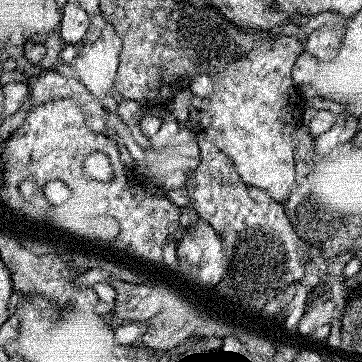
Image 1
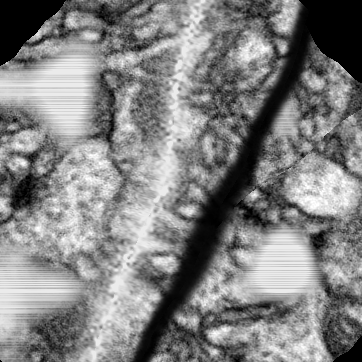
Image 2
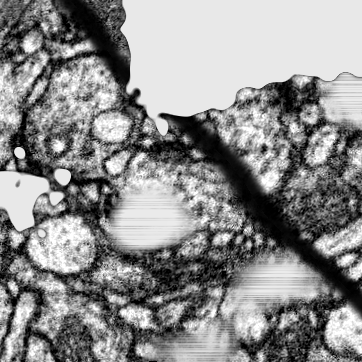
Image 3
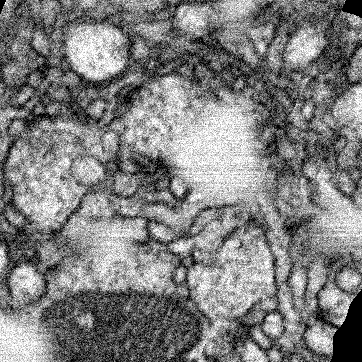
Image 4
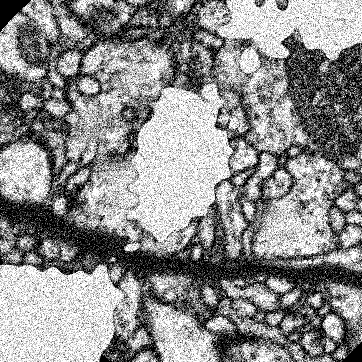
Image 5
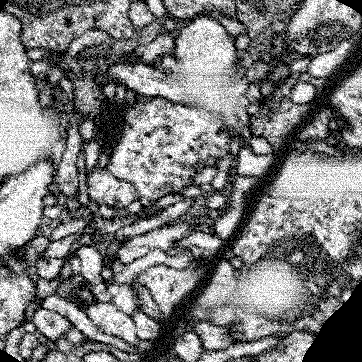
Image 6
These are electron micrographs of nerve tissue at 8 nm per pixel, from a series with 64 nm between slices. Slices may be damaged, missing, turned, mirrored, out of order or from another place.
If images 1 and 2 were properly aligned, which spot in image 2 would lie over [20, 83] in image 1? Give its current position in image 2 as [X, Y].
[206, 338]

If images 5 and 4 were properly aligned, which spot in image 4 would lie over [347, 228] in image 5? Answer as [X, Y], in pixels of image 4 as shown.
[263, 325]

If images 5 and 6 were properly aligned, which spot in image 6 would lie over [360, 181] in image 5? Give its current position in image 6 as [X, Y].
[219, 331]

